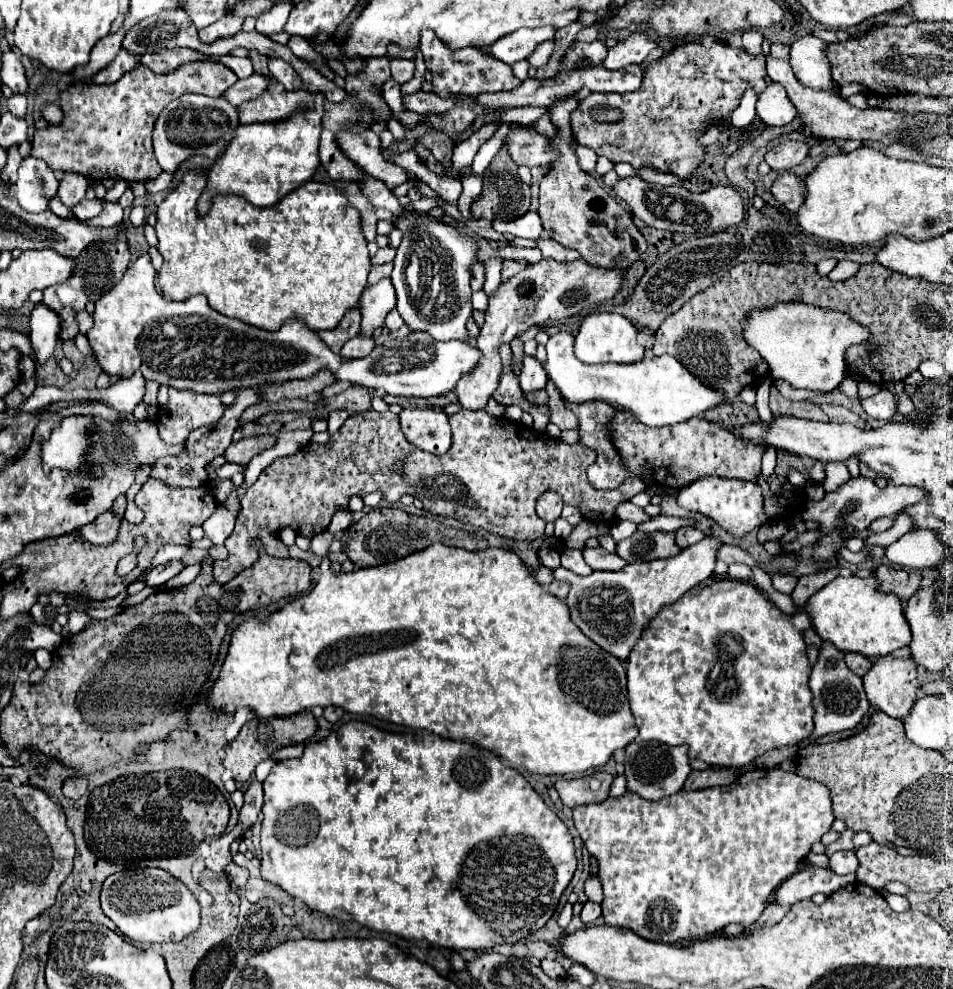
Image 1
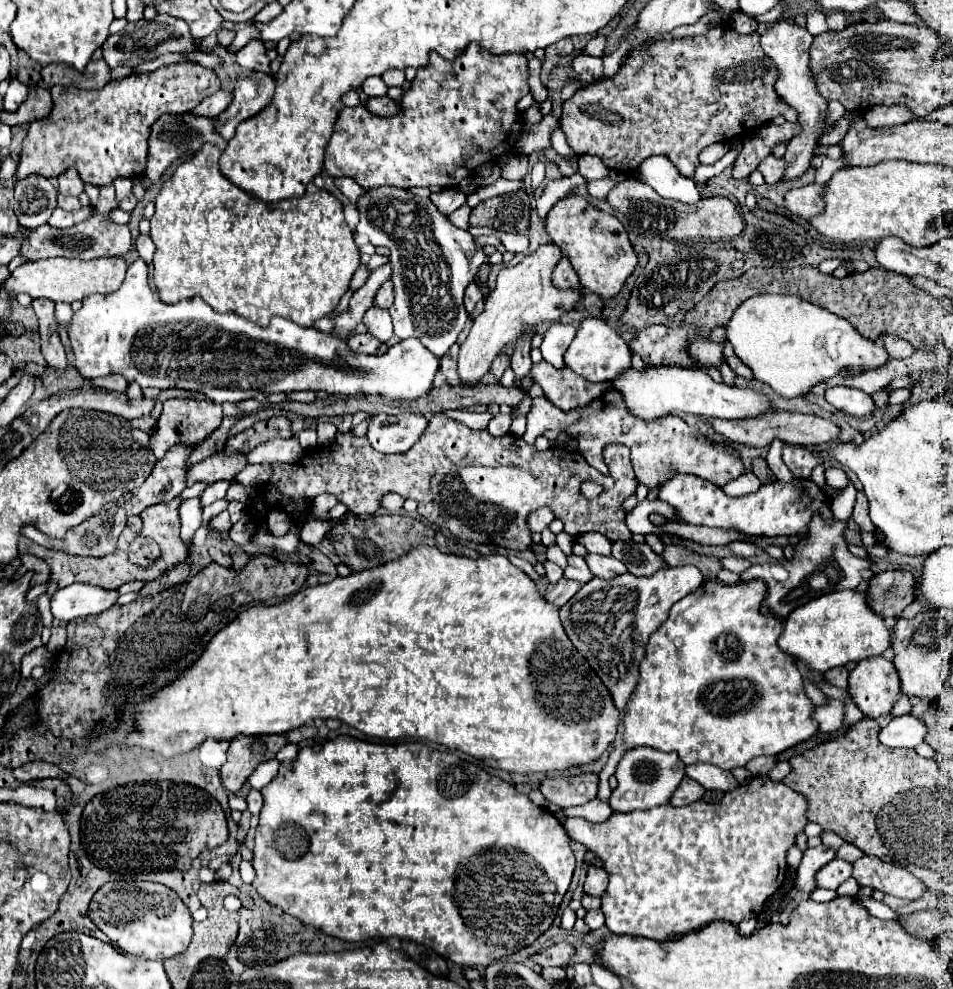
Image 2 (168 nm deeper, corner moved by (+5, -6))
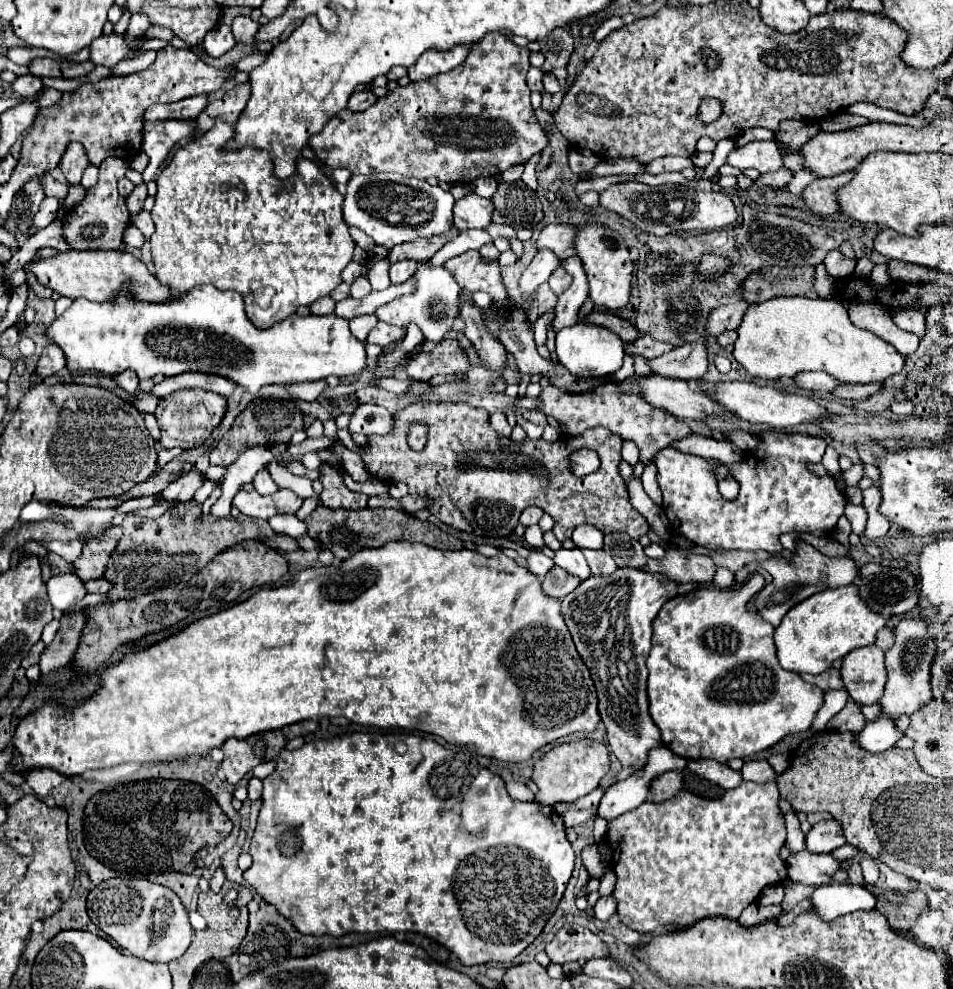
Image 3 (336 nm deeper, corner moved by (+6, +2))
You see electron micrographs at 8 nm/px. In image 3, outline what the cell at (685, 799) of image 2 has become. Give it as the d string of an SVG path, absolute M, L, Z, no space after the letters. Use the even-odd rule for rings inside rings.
M665 772L653 780L649 800L663 802L677 796L683 790L683 774L681 772Z

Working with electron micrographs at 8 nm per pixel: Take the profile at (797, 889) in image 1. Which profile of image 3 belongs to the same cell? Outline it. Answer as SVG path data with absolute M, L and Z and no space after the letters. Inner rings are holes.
M837 820L817 822L807 834L807 850L813 854L829 854L843 844L845 844L845 836Z

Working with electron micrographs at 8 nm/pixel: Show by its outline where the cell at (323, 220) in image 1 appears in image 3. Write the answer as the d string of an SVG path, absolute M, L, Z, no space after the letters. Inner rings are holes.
M217 122L207 134L193 138L193 142L175 152L169 166L157 178L157 196L151 212L155 232L149 242L157 280L163 286L177 294L197 284L235 290L245 300L247 318L259 328L269 328L295 314L299 306L311 306L317 298L329 296L341 284L341 272L353 260L357 244L343 222L343 196L327 176L321 182L321 172L313 164L301 164L307 158L299 158L299 174L279 180L269 168L267 152L253 148L223 152L221 146L231 136L233 126ZM269 288L271 296L261 300L259 292Z

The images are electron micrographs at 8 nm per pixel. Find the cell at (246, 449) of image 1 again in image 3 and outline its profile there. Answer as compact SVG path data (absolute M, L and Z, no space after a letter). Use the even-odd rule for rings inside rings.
M191 468L187 474L179 476L161 492L161 500L191 500L195 490L201 488L203 482L205 476L197 468Z

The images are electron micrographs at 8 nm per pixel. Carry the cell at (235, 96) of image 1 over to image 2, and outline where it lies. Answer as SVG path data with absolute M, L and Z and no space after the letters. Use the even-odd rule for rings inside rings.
M218 90L216 94L204 98L204 102L200 102L192 114L194 116L206 116L206 118L216 118L220 112L224 112L228 108L228 104L232 102L232 92L224 92Z

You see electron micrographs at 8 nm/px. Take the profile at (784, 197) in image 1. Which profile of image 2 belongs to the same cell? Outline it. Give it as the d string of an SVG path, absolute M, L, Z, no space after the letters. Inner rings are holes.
M808 184L804 188L794 188L786 194L786 208L802 216L804 220L818 216L824 212L824 190L826 186L822 184Z

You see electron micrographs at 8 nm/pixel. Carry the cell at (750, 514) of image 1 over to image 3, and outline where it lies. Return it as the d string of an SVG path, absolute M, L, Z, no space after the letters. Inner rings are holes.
M763 432L763 444L751 450L745 462L731 468L731 476L739 480L741 492L735 500L725 500L717 490L717 480L711 474L711 466L717 460L707 460L699 456L681 454L679 450L665 447L655 454L657 466L657 482L663 492L663 508L675 532L687 536L697 546L709 546L713 550L765 550L771 554L781 552L779 536L783 532L809 532L815 536L831 536L833 528L837 526L839 516L843 514L845 494L837 488L833 476L817 476L805 468L807 462L819 462L825 454L827 444L823 438L807 436L807 434L783 434L783 432Z

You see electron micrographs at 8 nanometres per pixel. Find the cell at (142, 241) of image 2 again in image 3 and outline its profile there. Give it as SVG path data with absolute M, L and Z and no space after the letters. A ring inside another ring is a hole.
M141 212L139 216L133 216L133 226L135 228L139 228L141 232L143 232L143 236L149 240L151 238L151 234L153 234L153 230L155 230L155 226L153 226L153 220L151 220L151 214L149 212Z

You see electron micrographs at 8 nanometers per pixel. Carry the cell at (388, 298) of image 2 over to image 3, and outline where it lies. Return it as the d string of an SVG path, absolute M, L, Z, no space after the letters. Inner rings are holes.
M403 260L403 262L397 262L389 268L389 278L391 278L391 284L403 284L405 280L411 278L411 274L415 272L415 264L413 260Z

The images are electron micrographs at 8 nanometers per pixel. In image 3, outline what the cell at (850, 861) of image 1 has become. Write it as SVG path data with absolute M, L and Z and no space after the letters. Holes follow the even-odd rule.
M803 850L789 856L789 878L807 886L829 884L837 870L841 870L841 860L831 854L809 854Z

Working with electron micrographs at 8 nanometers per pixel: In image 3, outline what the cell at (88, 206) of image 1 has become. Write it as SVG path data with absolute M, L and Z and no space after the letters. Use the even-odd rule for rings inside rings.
M45 174L43 176L43 184L45 184L45 194L47 196L53 196L53 198L59 198L61 202L65 202L65 198L67 198L67 184L61 184L61 182L57 182L51 174Z

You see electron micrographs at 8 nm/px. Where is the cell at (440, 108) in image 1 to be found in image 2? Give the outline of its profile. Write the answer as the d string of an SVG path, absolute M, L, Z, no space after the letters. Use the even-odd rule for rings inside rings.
M388 96L368 98L366 108L368 108L368 112L372 112L372 114L376 114L376 116L392 116L392 114L396 114L396 110L398 110L396 102L390 100Z

